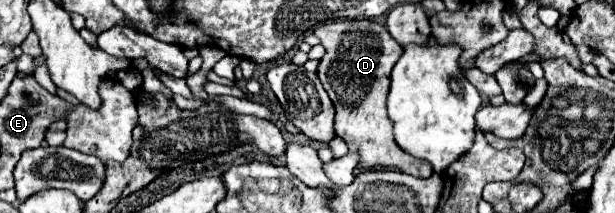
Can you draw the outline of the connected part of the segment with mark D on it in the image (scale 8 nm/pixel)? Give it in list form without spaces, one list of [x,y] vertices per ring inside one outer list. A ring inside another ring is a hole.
[[[376,19],[328,21],[314,27],[314,35],[320,39],[326,51],[320,59],[318,79],[322,81],[336,107],[336,135],[348,143],[350,151],[360,153],[358,167],[392,167],[414,177],[430,177],[432,165],[428,161],[416,159],[414,155],[408,155],[408,151],[396,143],[392,135],[392,121],[386,113],[390,71],[404,53],[402,45],[396,43],[388,29]]]

